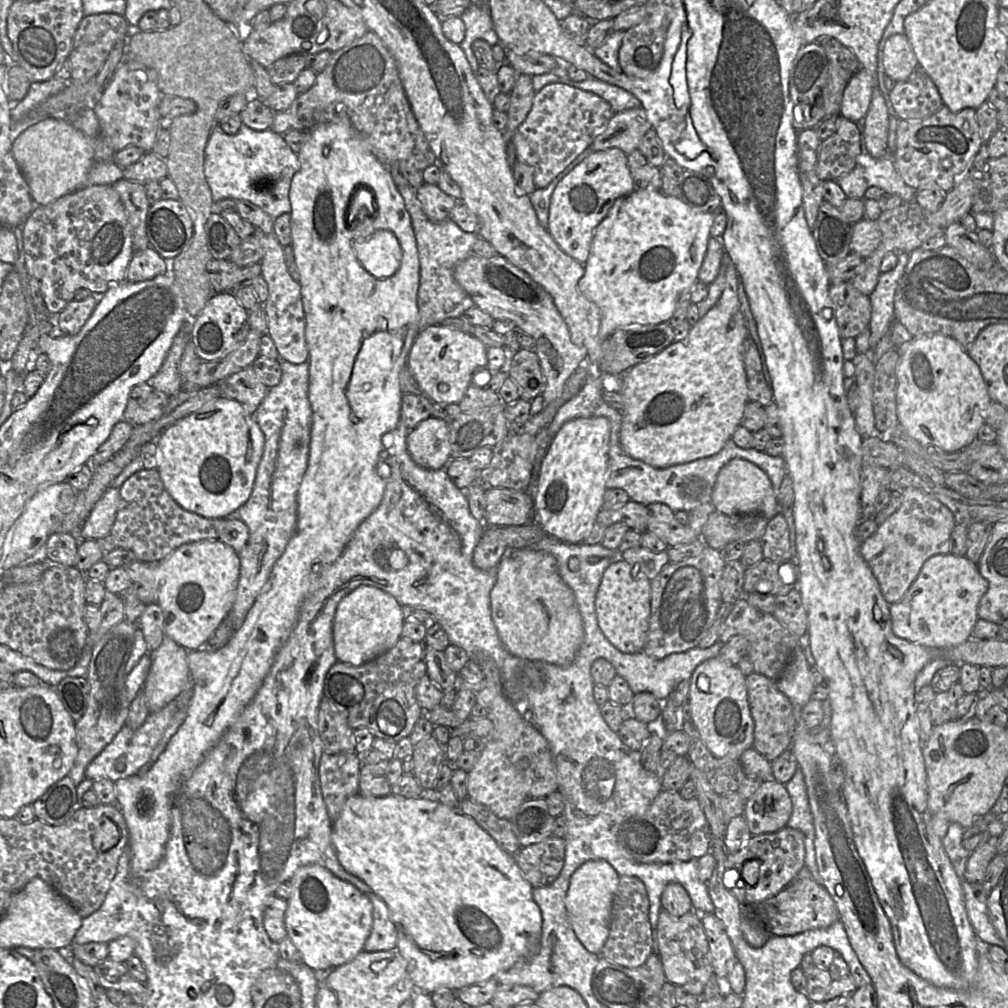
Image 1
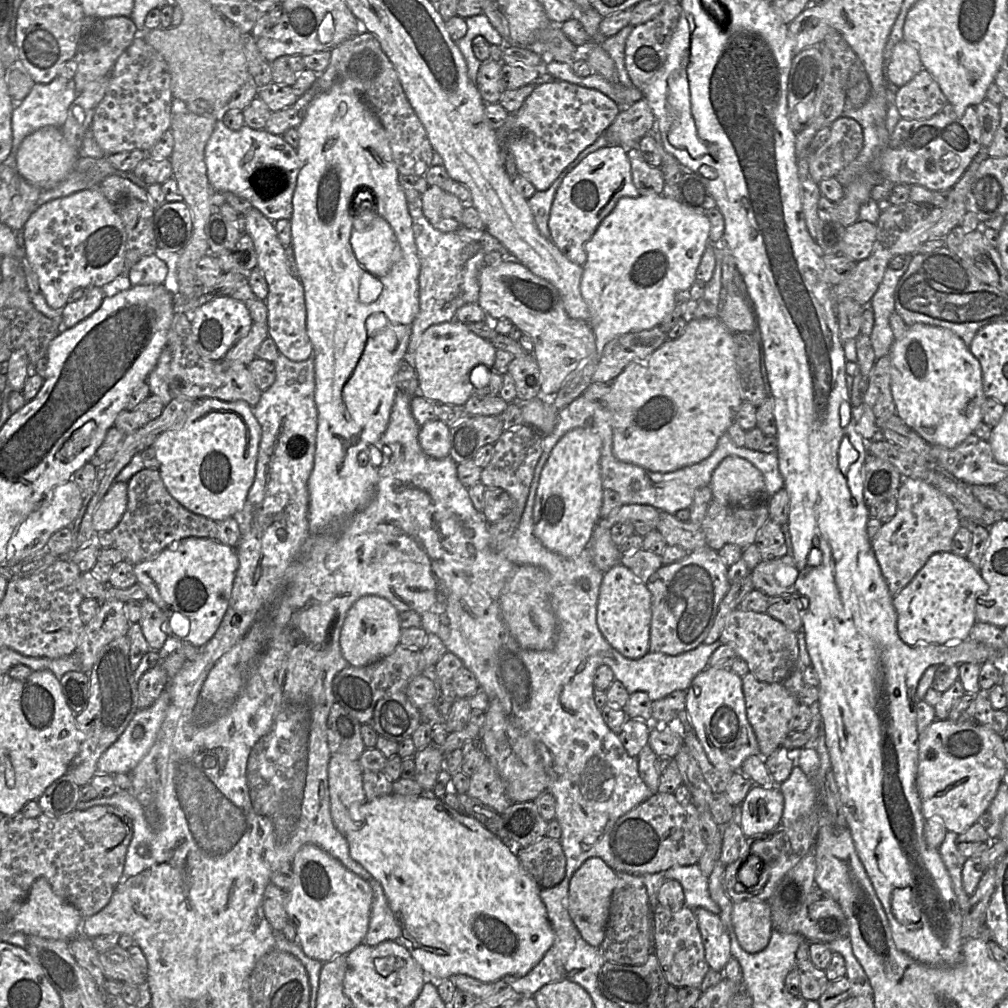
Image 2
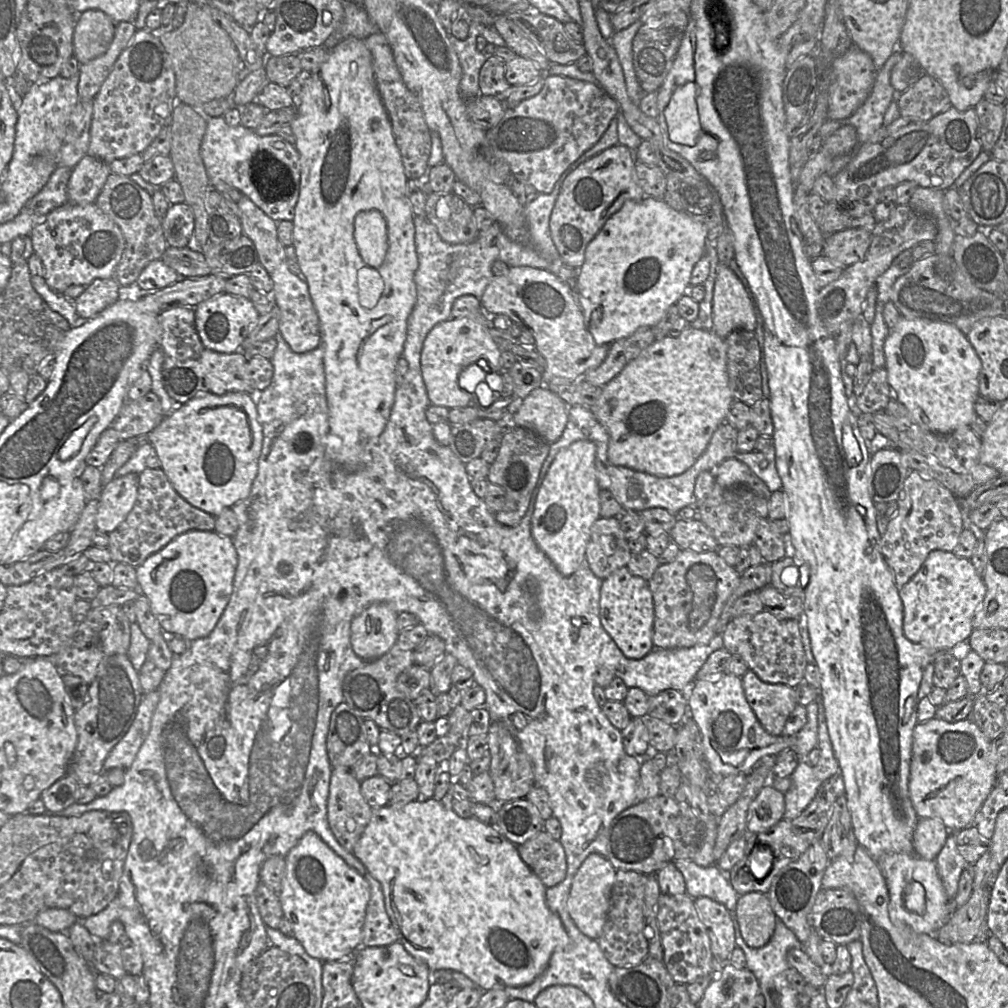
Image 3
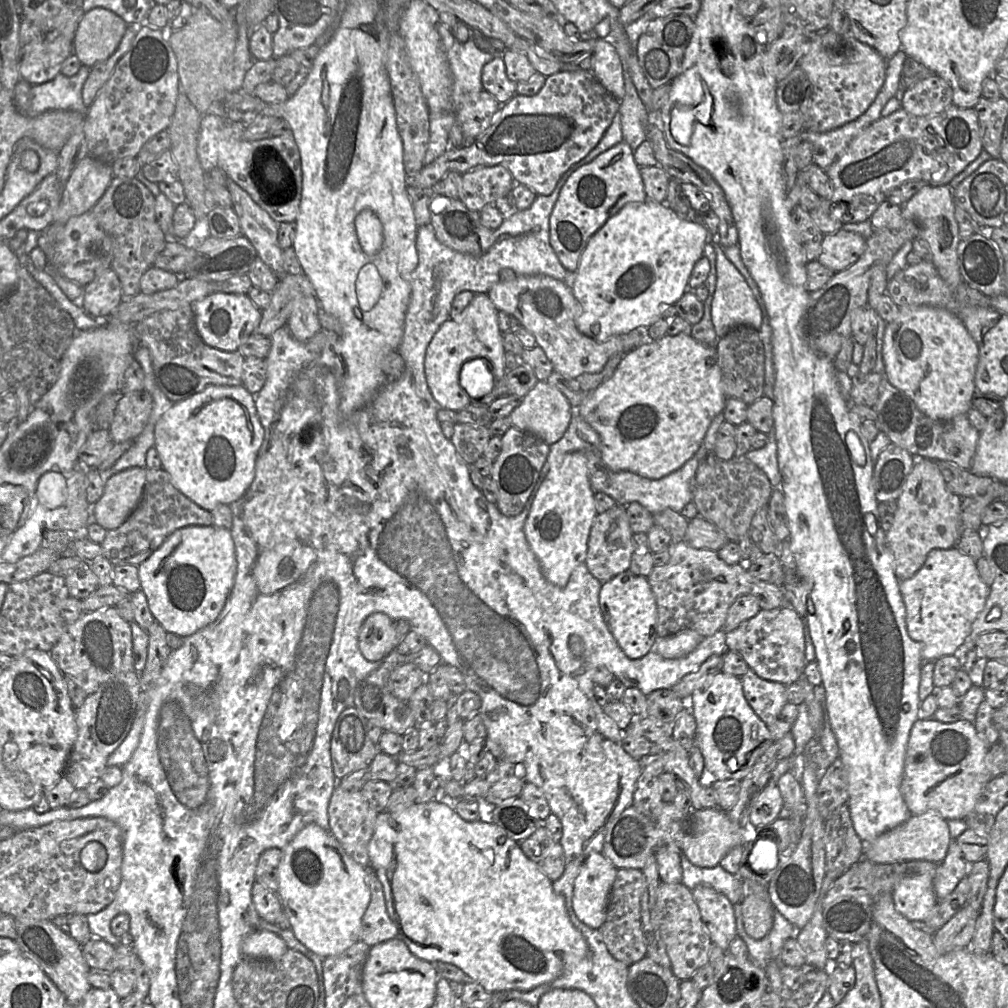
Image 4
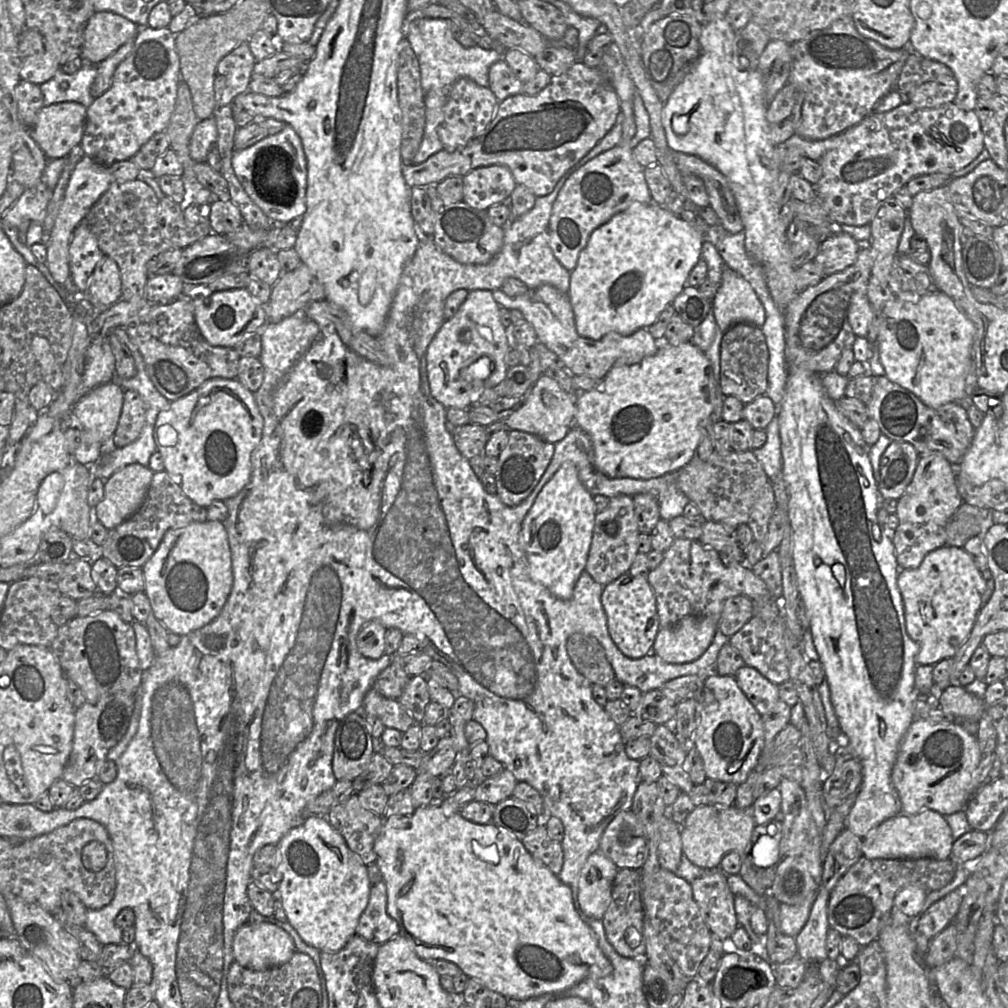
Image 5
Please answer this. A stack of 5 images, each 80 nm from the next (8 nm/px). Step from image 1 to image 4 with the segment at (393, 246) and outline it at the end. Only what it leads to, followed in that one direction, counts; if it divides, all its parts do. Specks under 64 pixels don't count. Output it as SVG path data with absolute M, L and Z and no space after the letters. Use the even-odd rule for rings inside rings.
M370 210L361 211L355 218L355 228L363 252L369 257L376 256L384 240L383 225L378 216Z

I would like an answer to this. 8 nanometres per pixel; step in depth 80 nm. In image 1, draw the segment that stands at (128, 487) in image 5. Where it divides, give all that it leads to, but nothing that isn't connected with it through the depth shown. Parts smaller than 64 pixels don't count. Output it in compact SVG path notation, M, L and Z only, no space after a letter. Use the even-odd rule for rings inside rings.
M109 487L82 524L82 540L99 539L111 533L119 505L120 491Z

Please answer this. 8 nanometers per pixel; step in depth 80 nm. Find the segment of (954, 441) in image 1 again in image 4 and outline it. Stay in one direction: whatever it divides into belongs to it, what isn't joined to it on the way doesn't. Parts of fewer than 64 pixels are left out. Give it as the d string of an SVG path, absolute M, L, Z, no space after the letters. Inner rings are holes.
M899 308L899 316L887 324L884 333L882 354L887 380L933 420L968 414L976 389L979 348L964 323L956 314L941 308Z

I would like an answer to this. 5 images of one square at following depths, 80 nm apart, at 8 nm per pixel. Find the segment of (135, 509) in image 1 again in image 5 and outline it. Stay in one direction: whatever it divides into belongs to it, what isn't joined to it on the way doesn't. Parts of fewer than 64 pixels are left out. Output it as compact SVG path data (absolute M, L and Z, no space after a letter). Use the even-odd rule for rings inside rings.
M165 470L154 472L151 484L139 509L118 526L109 529L99 555L116 568L140 567L147 562L160 545L164 534L174 528L187 526L191 522L207 520L207 509L189 499L178 481Z

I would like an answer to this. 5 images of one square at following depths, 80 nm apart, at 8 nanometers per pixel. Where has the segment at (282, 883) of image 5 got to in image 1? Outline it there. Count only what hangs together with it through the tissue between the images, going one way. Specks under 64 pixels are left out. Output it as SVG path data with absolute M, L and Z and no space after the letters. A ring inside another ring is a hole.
M308 865L297 869L291 878L293 892L285 912L287 936L301 956L301 962L314 971L328 972L352 961L361 951L371 934L373 905L369 898L351 883L339 879L328 869Z

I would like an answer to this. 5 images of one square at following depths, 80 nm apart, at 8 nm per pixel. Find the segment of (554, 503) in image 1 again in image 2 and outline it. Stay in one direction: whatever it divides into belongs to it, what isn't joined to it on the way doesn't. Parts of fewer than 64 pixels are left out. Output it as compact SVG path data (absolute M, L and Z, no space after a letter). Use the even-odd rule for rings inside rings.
M587 427L568 431L556 443L541 473L534 505L534 530L549 550L574 558L587 546L602 507L601 437Z

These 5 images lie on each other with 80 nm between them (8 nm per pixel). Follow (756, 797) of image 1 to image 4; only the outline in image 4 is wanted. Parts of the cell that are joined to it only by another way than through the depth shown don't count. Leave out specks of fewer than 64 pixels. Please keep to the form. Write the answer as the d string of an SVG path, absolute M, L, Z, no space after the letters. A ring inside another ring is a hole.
M765 786L751 808L749 822L754 827L765 826L778 818L784 806L781 792L777 786Z

